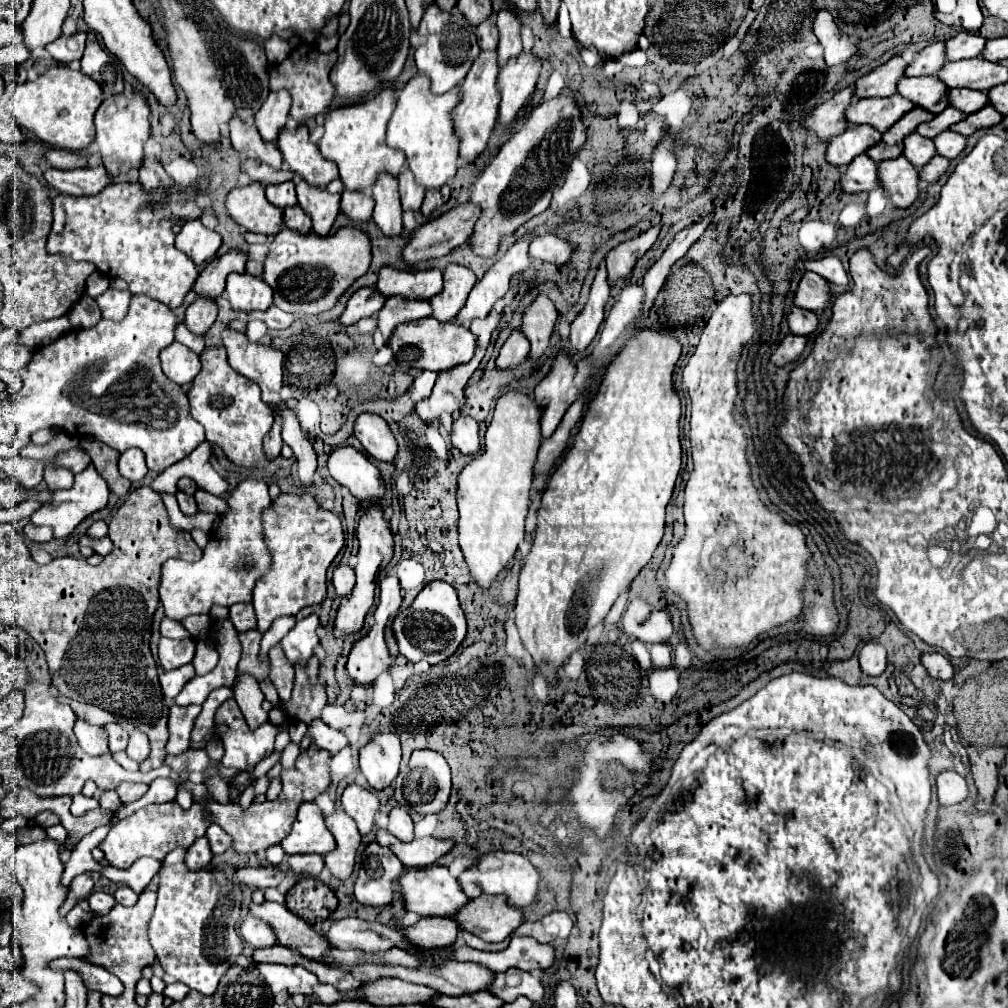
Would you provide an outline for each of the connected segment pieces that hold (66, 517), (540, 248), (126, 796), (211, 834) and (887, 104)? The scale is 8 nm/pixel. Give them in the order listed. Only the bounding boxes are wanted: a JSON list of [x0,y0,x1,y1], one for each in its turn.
[[30,465,110,539],[528,235,572,265],[116,783,148,803],[206,825,232,855],[844,95,914,133]]

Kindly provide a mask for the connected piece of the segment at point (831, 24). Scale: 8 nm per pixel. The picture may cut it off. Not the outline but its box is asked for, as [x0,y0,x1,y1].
[812,9,856,67]

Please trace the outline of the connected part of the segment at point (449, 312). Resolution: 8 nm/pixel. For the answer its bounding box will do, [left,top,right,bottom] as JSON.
[430,265,476,321]

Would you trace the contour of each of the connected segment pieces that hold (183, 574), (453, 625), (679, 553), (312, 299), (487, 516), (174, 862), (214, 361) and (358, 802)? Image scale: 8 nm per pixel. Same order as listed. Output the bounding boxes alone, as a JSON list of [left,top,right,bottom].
[[160,479,272,621],[392,581,466,665],[666,295,810,649],[262,227,370,315],[458,391,542,589],[148,849,244,995],[188,345,274,467],[342,785,380,835]]

